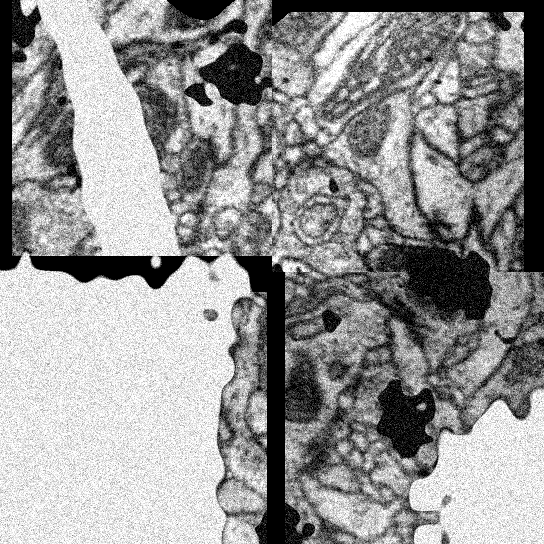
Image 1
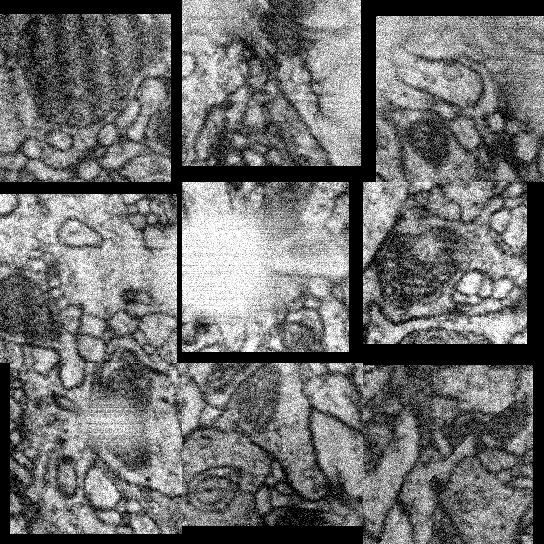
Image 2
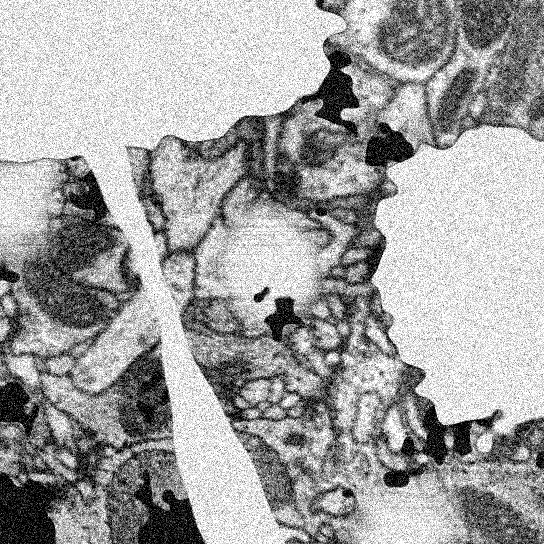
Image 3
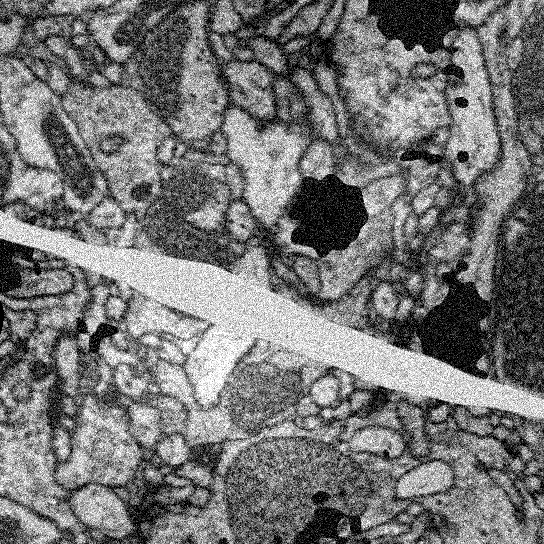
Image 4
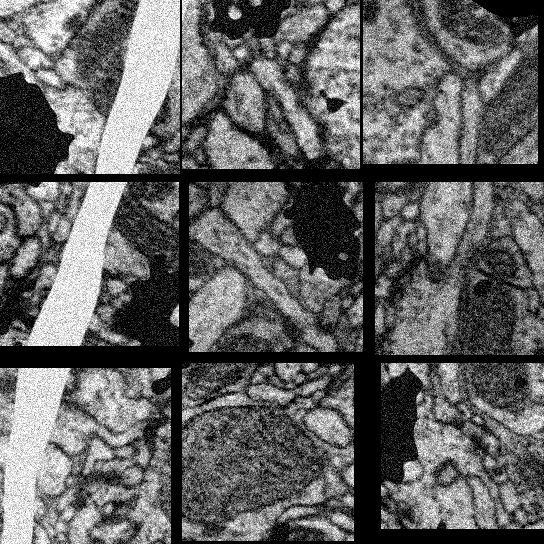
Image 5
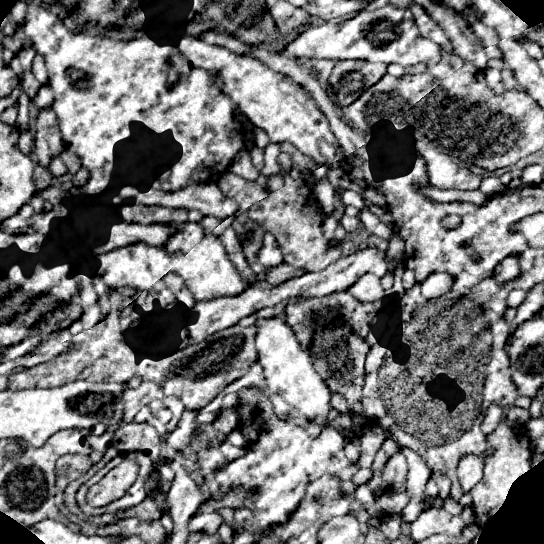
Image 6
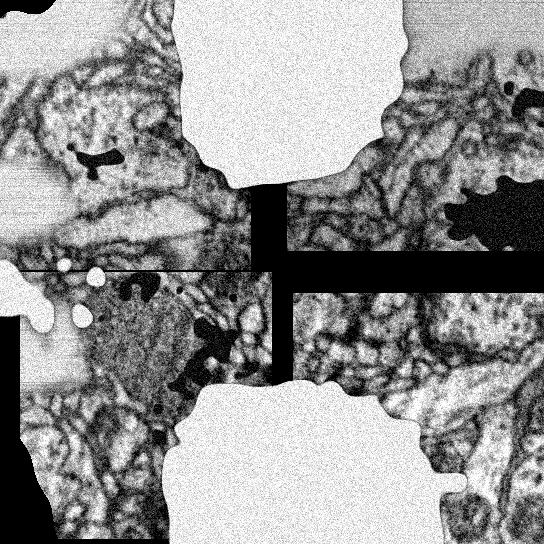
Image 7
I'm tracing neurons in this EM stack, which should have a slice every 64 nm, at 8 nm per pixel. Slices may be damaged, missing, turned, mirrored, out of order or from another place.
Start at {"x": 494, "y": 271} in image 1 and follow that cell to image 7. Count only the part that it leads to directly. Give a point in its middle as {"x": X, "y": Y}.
{"x": 165, "y": 217}

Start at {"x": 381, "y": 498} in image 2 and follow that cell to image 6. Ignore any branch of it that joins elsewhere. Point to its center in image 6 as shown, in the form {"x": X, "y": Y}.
{"x": 203, "y": 262}

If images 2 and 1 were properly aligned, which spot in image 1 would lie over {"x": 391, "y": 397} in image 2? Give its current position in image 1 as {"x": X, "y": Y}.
{"x": 514, "y": 116}

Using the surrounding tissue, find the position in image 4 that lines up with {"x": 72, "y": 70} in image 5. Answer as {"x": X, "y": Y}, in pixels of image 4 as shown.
{"x": 133, "y": 81}

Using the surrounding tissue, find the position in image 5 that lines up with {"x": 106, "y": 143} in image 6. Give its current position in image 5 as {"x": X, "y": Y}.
{"x": 329, "y": 73}

